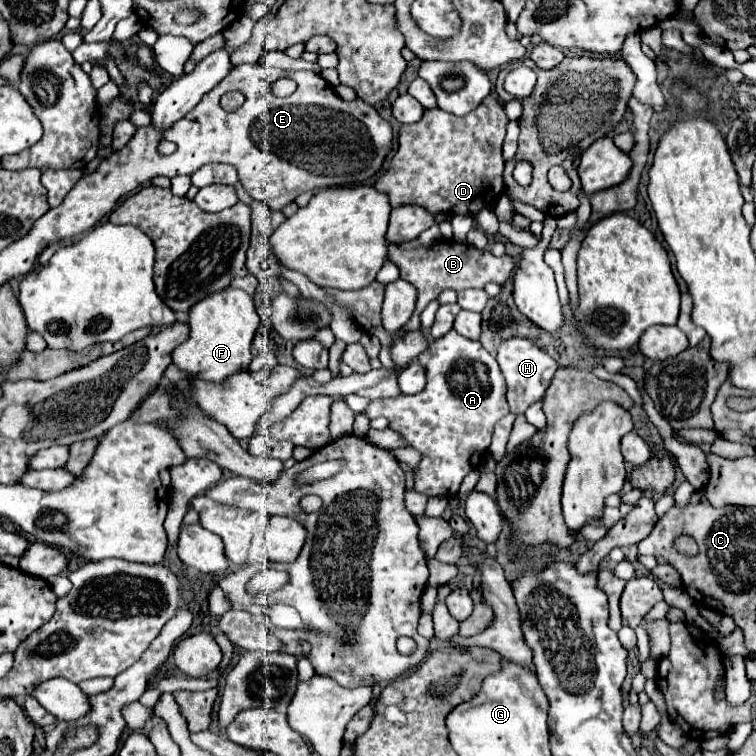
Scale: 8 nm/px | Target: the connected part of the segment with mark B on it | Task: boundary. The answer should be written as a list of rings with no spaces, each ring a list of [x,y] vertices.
[[[441,240],[431,244],[429,248],[419,248],[413,252],[401,252],[395,244],[389,244],[389,258],[399,266],[401,278],[407,280],[417,288],[417,308],[407,322],[403,330],[419,330],[421,320],[419,314],[425,310],[425,306],[435,300],[443,290],[463,290],[463,288],[485,288],[485,284],[495,282],[495,284],[505,284],[513,270],[515,270],[515,260],[509,254],[495,256],[491,252],[481,252],[473,248],[471,244],[465,242],[455,242],[455,240]]]

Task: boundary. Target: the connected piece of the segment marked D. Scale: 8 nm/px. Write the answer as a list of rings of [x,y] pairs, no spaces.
[[[493,96],[463,118],[439,108],[425,110],[419,122],[399,130],[399,150],[375,188],[389,196],[393,208],[419,204],[431,214],[465,214],[473,218],[481,208],[491,208],[505,190],[501,144],[507,122],[501,104]]]

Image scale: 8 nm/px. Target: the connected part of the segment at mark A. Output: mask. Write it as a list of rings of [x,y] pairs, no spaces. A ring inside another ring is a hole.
[[[449,330],[445,336],[431,340],[425,354],[421,354],[419,364],[425,368],[427,386],[415,396],[397,396],[385,402],[373,402],[363,412],[367,418],[383,416],[389,420],[389,428],[399,432],[403,440],[421,454],[415,474],[415,490],[427,496],[455,496],[459,492],[461,480],[475,470],[487,456],[491,444],[493,426],[509,414],[509,404],[505,400],[505,378],[499,370],[497,360],[481,346],[481,342],[467,340],[465,336]]]

